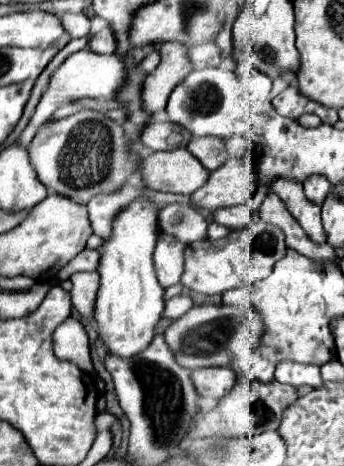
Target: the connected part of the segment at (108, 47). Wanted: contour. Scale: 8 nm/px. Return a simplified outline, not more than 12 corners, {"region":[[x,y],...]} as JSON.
{"region":[[111,28],[93,34],[89,48],[97,54],[113,54],[117,40]]}

